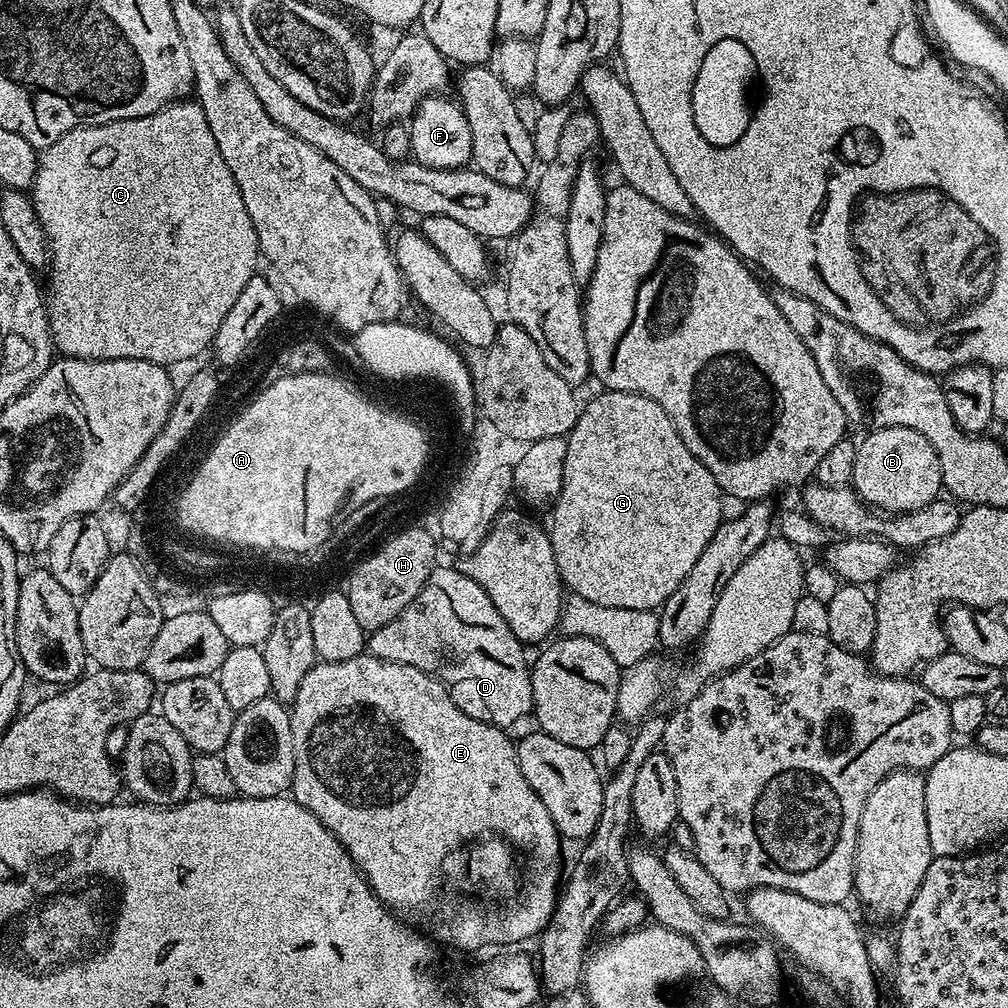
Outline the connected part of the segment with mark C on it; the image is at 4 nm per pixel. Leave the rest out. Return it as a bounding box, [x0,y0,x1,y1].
[30,99,261,366]

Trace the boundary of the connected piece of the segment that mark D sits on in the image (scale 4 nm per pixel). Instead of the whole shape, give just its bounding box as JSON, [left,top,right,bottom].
[366,567,532,726]

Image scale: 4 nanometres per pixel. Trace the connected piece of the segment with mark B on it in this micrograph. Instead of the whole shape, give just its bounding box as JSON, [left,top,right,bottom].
[851,428,941,514]

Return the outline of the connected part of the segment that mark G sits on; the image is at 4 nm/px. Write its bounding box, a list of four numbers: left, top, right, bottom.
[550,391,722,610]

